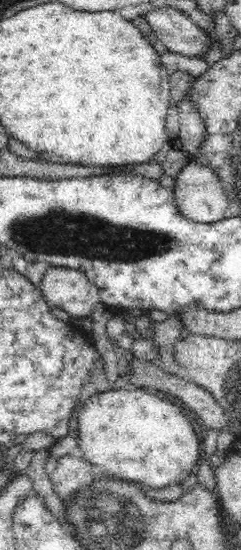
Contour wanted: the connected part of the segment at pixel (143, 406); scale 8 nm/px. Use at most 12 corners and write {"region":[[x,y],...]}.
{"region":[[109,390],[78,413],[82,457],[118,479],[193,480],[177,401]]}

